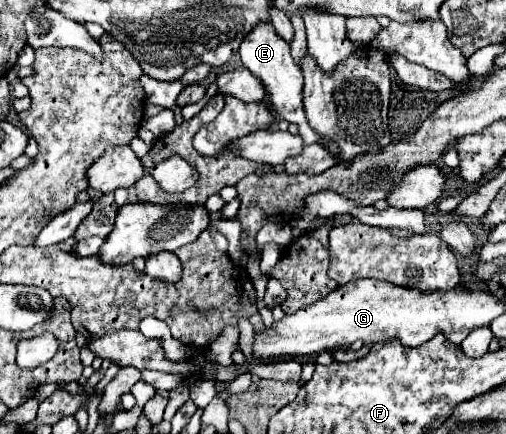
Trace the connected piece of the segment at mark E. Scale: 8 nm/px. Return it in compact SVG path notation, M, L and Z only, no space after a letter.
M260 23L258 27L254 27L254 31L250 31L250 35L246 35L246 39L242 39L238 53L240 53L244 67L250 69L254 75L258 75L258 79L264 83L264 87L268 91L266 97L272 103L276 115L286 119L288 123L297 124L299 135L305 144L319 142L320 135L309 126L304 107L302 107L302 69L294 63L294 59L290 55L290 45L284 39L280 39L280 35L274 31L272 23Z

